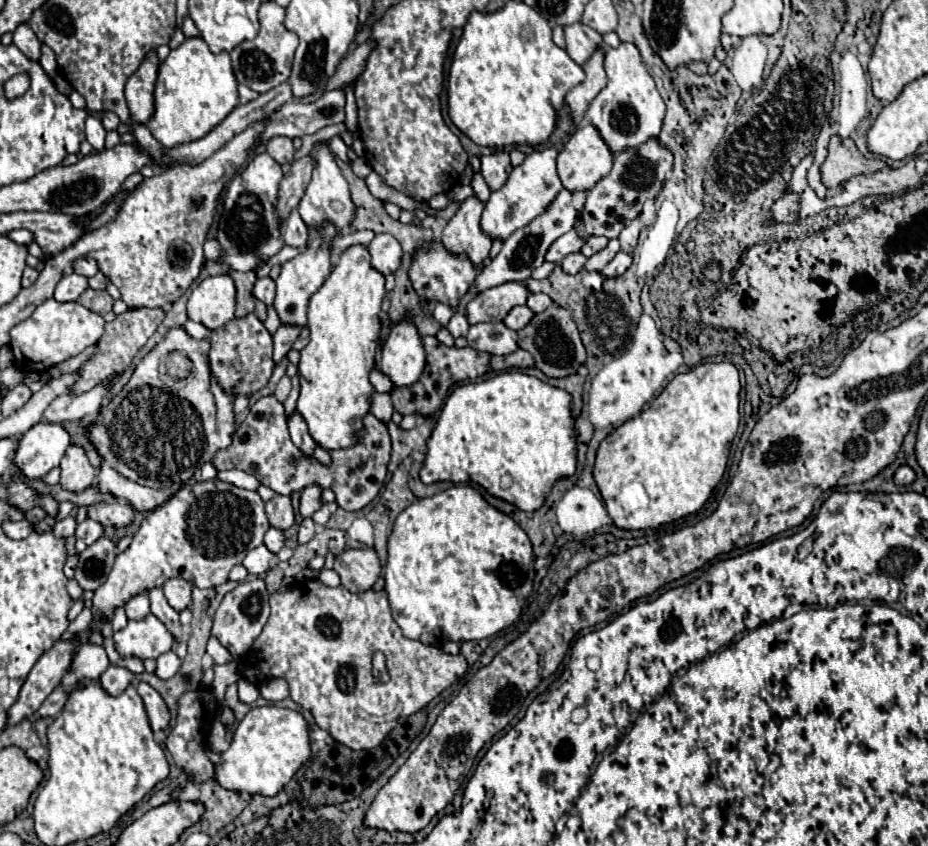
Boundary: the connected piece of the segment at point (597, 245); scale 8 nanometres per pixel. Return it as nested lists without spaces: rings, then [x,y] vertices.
[[[587,237],[587,241],[585,241],[585,245],[581,247],[581,253],[585,255],[585,257],[591,257],[591,255],[595,255],[595,253],[599,253],[601,249],[605,249],[607,247],[607,237]]]

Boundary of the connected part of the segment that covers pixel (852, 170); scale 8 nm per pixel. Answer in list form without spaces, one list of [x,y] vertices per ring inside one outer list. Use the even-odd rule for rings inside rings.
[[[833,135],[829,141],[829,155],[821,167],[821,179],[827,187],[839,187],[849,177],[879,171],[885,163],[881,159],[867,159],[859,153],[855,143],[849,137]]]

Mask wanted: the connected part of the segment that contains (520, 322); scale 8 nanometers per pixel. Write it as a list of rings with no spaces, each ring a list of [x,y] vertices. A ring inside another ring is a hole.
[[[519,305],[519,307],[513,307],[513,309],[507,313],[507,317],[503,319],[503,323],[505,323],[509,329],[519,331],[519,329],[523,329],[523,327],[531,321],[531,317],[533,317],[533,311],[531,311],[527,305]]]

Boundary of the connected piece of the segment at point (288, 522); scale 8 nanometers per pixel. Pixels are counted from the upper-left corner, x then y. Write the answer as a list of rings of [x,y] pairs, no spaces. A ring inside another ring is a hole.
[[[277,495],[271,501],[265,503],[265,511],[269,515],[269,521],[275,529],[289,529],[295,521],[295,513],[293,513],[293,505],[291,499],[287,495]]]

